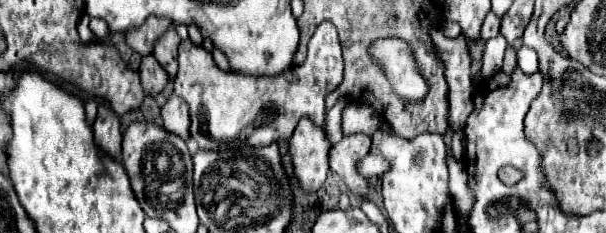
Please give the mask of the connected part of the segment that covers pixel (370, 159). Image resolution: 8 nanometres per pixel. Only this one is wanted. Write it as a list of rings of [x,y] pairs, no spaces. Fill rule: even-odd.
[[[367,155],[361,161],[361,173],[365,173],[365,177],[381,177],[383,171],[389,169],[389,161],[381,159],[379,155]]]

